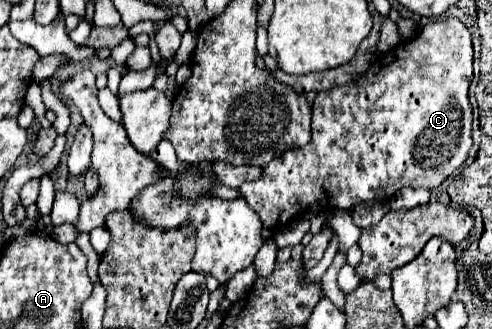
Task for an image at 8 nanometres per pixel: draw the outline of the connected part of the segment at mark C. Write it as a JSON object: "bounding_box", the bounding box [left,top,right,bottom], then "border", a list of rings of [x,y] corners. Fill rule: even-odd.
{"bounding_box":[239,18,473,228],"border":[[[447,18],[447,20],[439,20],[439,22],[429,22],[427,26],[423,26],[413,38],[403,40],[401,44],[397,44],[389,54],[381,56],[379,60],[375,60],[367,72],[355,82],[355,84],[347,84],[347,86],[335,86],[331,90],[319,92],[315,102],[313,102],[313,112],[311,112],[311,128],[313,128],[313,138],[307,146],[303,148],[291,148],[287,150],[283,156],[271,160],[265,168],[263,168],[263,176],[257,182],[245,182],[239,192],[241,196],[247,200],[247,204],[259,214],[261,222],[265,228],[279,228],[289,224],[291,220],[301,218],[301,214],[307,212],[309,206],[317,206],[323,210],[335,210],[335,208],[351,208],[357,202],[387,202],[391,196],[395,196],[395,192],[399,192],[399,188],[427,188],[433,190],[437,188],[445,178],[449,178],[469,156],[469,150],[473,146],[471,140],[471,130],[473,130],[473,114],[471,114],[471,104],[467,98],[467,90],[473,78],[473,44],[471,44],[471,34],[467,30],[467,26],[457,20],[457,18]]]}

